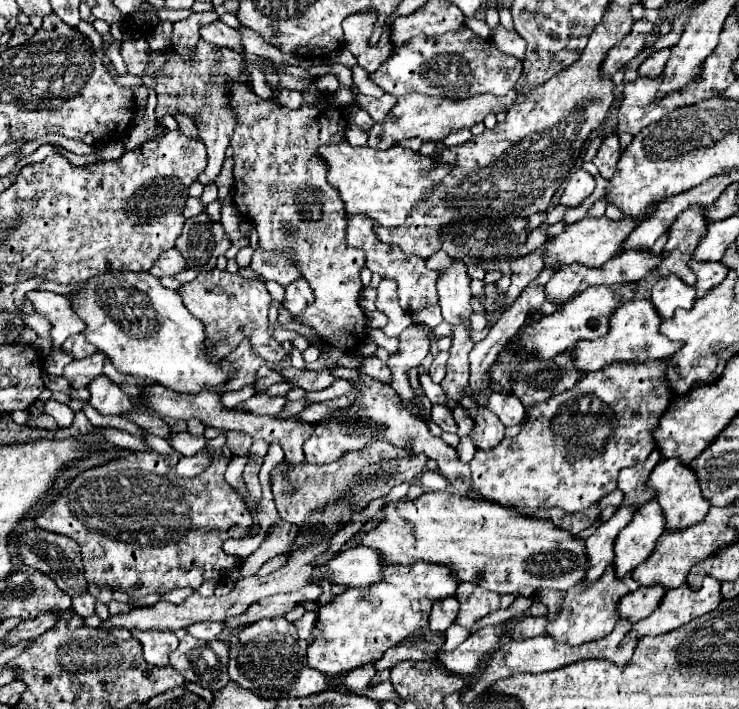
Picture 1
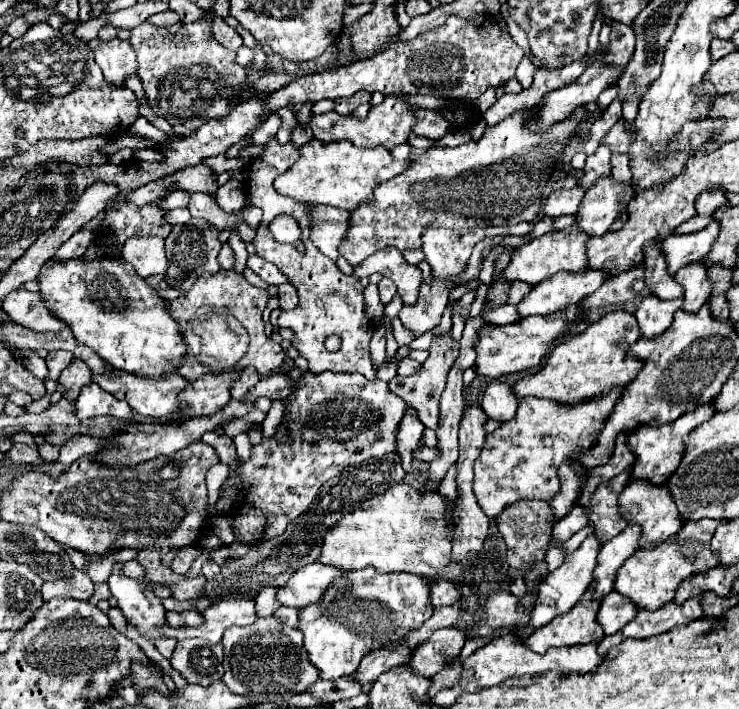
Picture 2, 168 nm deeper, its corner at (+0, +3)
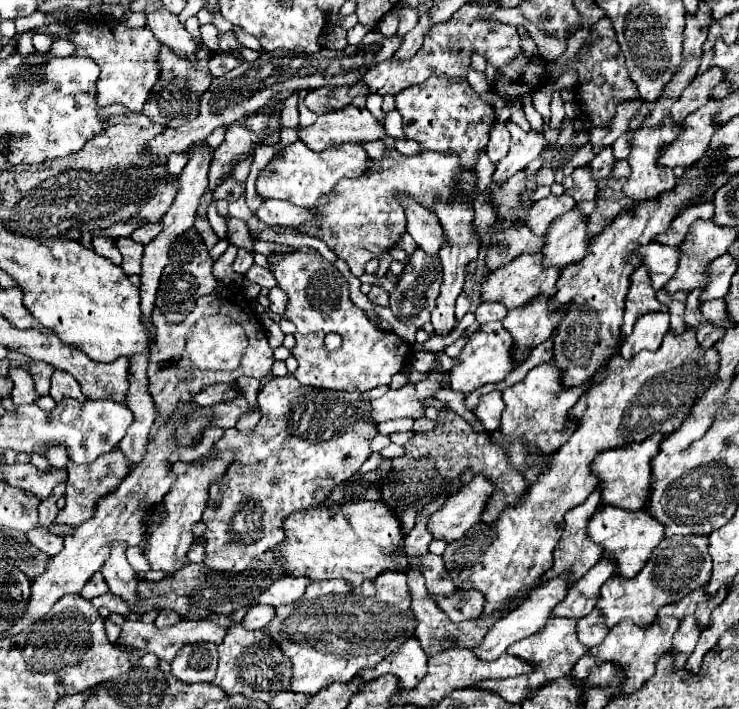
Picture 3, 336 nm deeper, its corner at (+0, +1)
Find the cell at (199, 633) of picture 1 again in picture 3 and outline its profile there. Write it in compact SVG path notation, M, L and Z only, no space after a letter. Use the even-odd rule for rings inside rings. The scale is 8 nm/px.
M164 609L164 611L160 611L160 615L158 615L158 619L156 619L156 627L168 627L168 625L176 625L176 623L180 623L182 619L180 619L180 615L176 613L176 611L172 611L172 609Z

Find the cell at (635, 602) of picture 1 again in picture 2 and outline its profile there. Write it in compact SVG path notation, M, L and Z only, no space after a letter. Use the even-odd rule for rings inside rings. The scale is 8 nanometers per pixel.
M612 591L610 595L602 597L596 621L600 621L600 627L604 629L606 635L612 635L620 631L634 615L636 605L632 605L632 601L628 601L626 597L620 597L620 593Z

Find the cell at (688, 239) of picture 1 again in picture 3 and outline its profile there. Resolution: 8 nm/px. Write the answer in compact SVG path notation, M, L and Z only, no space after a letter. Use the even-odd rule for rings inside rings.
M642 265L632 273L632 285L630 291L626 295L626 307L624 307L624 323L622 323L622 333L630 335L632 327L636 323L636 319L644 313L650 311L666 311L668 307L664 307L658 299L656 299L656 291L652 289L652 281L650 281L650 273L648 267Z

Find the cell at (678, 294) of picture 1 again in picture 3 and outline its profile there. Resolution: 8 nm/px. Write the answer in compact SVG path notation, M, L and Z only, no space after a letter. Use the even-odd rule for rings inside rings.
M656 311L656 313L646 313L640 315L640 319L634 325L632 335L626 337L624 347L620 349L620 355L630 359L634 353L648 349L656 351L662 345L662 337L668 331L668 313Z

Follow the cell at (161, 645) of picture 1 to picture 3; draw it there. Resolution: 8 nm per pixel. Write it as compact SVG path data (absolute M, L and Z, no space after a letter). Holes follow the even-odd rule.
M116 543L116 547L112 547L112 555L108 557L108 563L104 563L102 567L102 573L110 587L110 593L120 595L130 607L136 607L142 601L138 597L140 579L136 577L136 571L128 565L124 551L126 551L124 543Z

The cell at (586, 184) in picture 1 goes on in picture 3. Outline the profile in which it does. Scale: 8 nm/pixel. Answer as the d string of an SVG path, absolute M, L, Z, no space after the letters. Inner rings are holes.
M564 193L560 197L548 195L546 199L540 199L540 201L536 201L530 207L530 211L528 211L528 215L526 215L524 221L528 223L528 227L536 235L544 235L544 231L550 229L552 221L556 221L560 215L564 215L566 211L570 211L574 205L576 205L576 201L568 193Z

